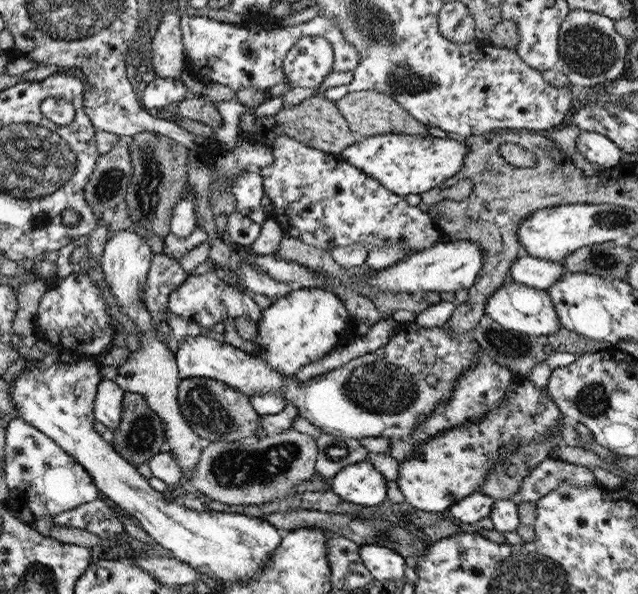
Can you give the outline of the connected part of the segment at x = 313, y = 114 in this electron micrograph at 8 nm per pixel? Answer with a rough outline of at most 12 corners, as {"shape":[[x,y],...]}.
{"shape":[[314,96],[260,120],[279,136],[339,155],[360,140],[334,101]]}

